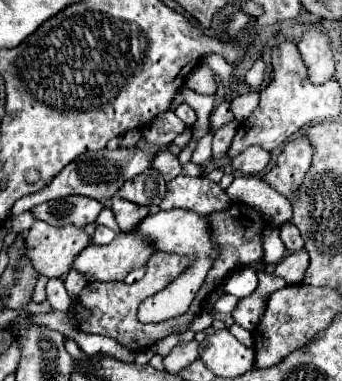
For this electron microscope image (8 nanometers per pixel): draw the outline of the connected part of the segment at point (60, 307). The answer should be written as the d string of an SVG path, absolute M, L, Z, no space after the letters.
M50 279L46 283L46 301L52 305L54 311L70 311L72 299L68 297L66 289L64 289L64 281L62 279Z

